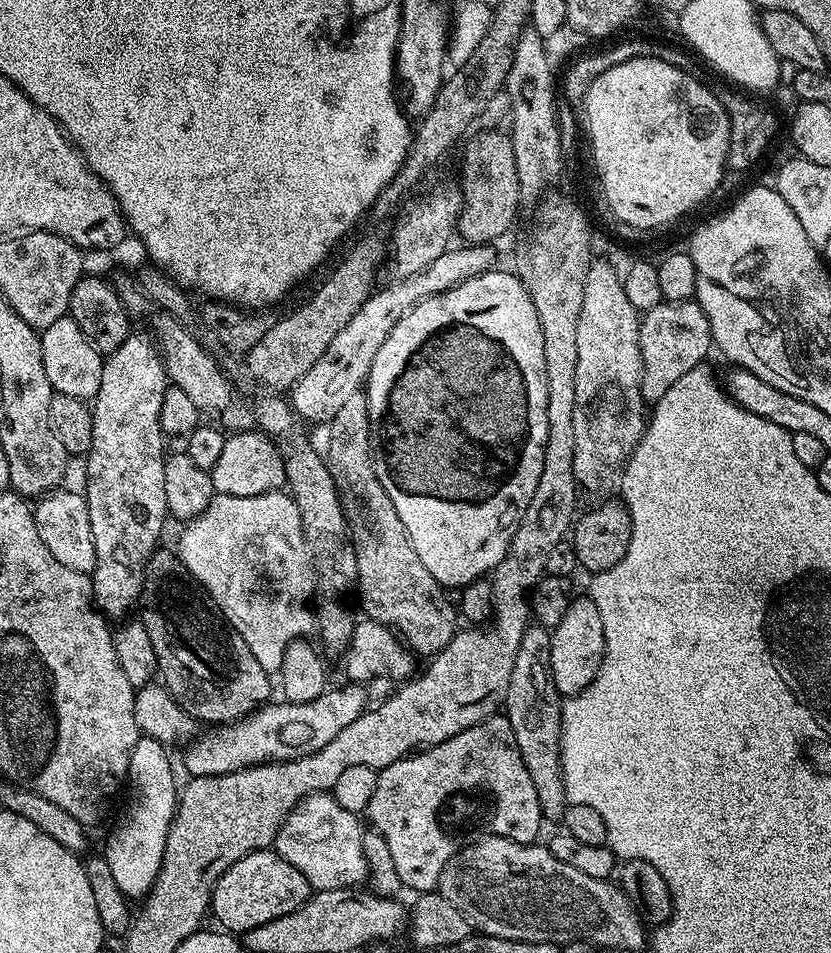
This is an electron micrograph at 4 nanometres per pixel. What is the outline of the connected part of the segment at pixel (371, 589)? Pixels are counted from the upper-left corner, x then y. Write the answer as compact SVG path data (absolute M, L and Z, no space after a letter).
M363 391L355 392L338 414L334 414L326 431L327 468L332 472L347 516L347 527L354 537L358 564L355 591L360 592L363 615L392 629L413 653L431 658L456 636L458 612L453 601L452 604L448 601L449 593L444 585L422 566L422 558L418 558L410 534L406 534L406 526L402 526L402 518L398 518L398 510L394 510L394 502L390 502L390 494L386 494L378 478L367 395Z

